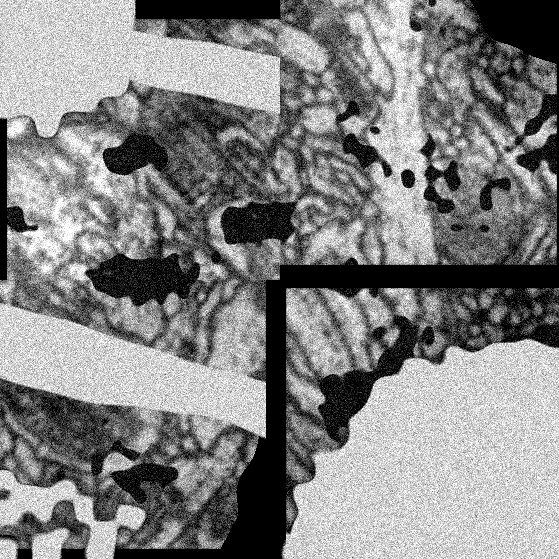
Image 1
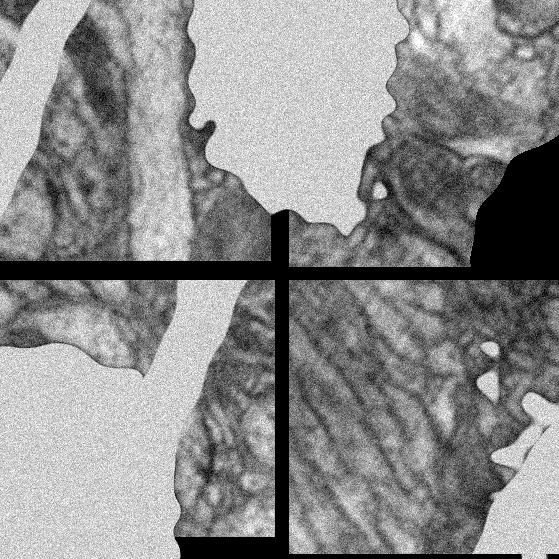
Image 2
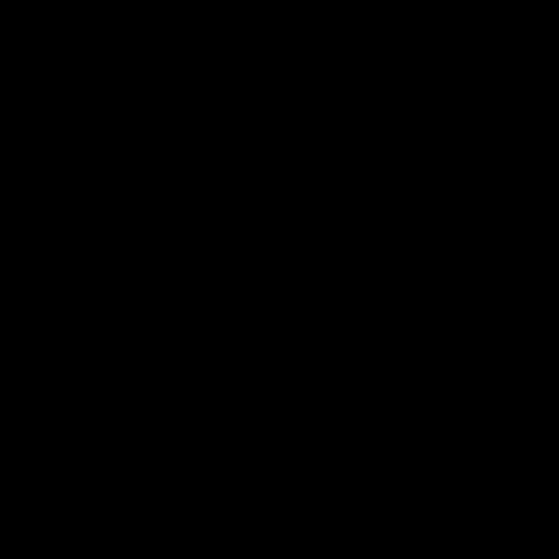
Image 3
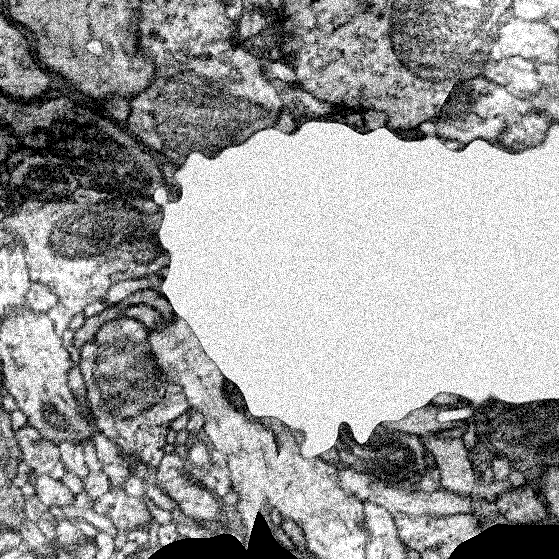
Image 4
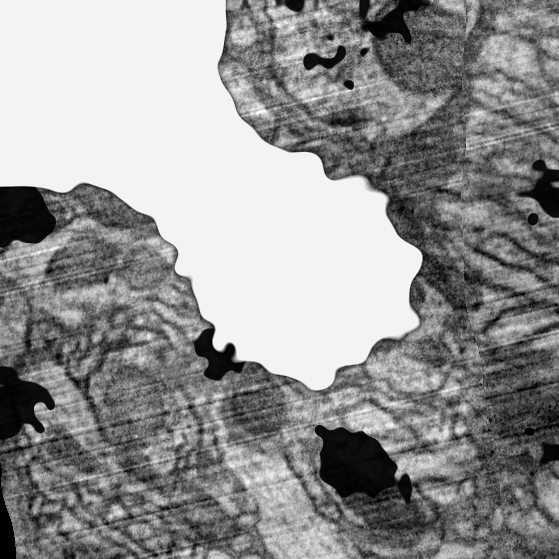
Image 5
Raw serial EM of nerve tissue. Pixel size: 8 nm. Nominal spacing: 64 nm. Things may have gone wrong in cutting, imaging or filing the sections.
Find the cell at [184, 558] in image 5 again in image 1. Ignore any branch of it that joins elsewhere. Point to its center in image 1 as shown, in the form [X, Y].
[499, 61]

